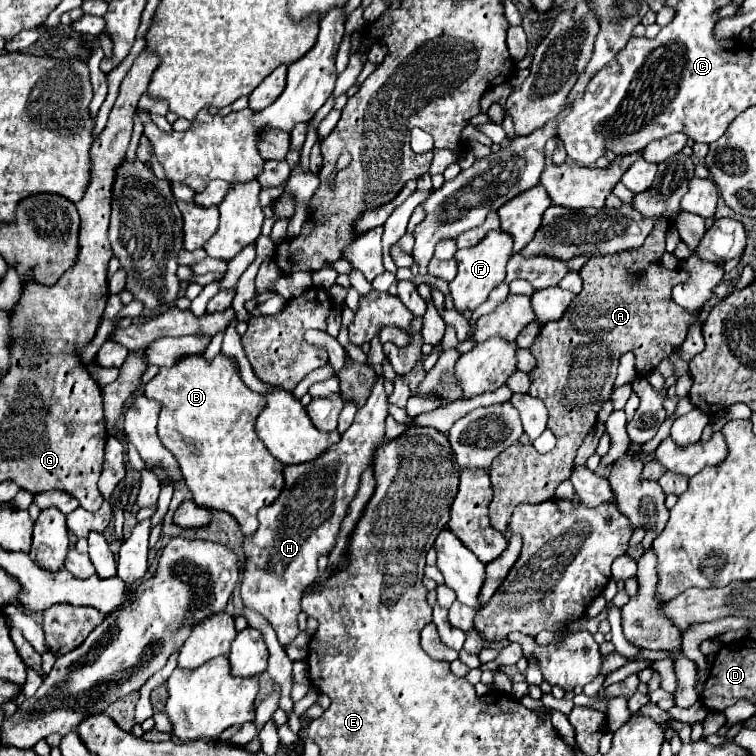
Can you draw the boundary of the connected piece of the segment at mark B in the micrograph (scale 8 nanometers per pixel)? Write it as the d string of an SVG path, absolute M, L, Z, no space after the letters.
M221 352L211 362L203 354L183 356L171 368L159 368L159 374L145 385L144 395L161 406L157 426L159 438L179 460L193 500L199 506L229 512L241 524L243 534L253 534L257 530L257 510L269 506L279 496L283 486L283 464L267 450L253 428L263 408L263 396L251 392L243 384L235 358Z

